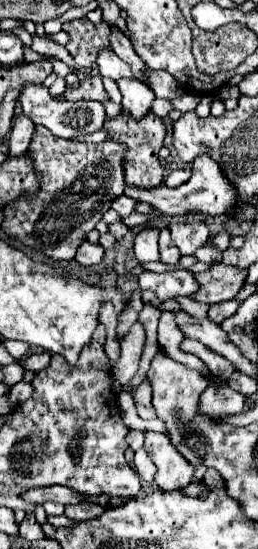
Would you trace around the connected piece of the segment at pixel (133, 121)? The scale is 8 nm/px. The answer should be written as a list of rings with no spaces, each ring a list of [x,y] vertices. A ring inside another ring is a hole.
[[[121,108],[121,114],[117,118],[105,116],[103,130],[107,132],[109,140],[121,142],[127,146],[127,152],[123,156],[123,168],[125,168],[125,182],[141,186],[141,188],[153,188],[163,182],[163,168],[159,164],[159,150],[163,146],[167,128],[165,122],[155,114],[145,114],[143,118],[133,118],[125,108]]]

